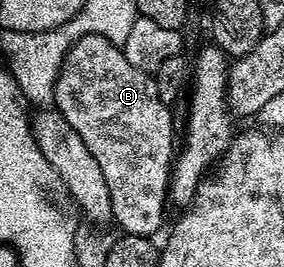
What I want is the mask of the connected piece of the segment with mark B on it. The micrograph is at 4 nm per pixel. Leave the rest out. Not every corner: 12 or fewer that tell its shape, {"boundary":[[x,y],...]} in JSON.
{"boundary":[[87,35],[61,113],[107,179],[112,220],[167,201],[174,110],[124,48]]}

